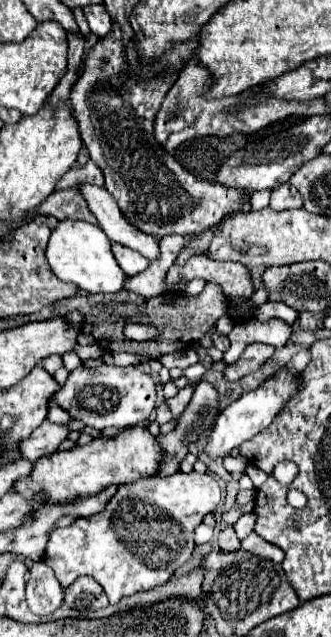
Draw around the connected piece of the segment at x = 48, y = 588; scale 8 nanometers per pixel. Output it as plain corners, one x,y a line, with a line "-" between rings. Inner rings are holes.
34,562
30,568
30,580
26,582
26,600
34,614
48,616
62,604
64,590
56,580
52,568
44,562

